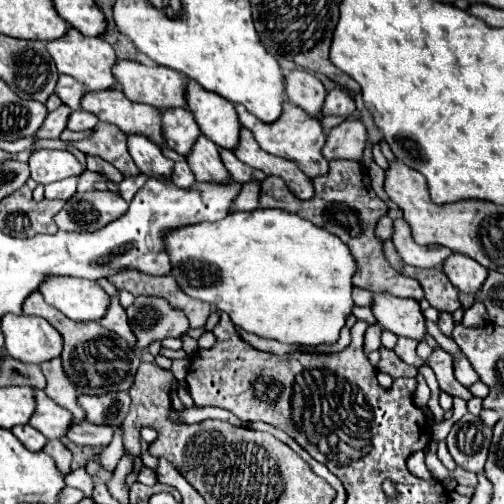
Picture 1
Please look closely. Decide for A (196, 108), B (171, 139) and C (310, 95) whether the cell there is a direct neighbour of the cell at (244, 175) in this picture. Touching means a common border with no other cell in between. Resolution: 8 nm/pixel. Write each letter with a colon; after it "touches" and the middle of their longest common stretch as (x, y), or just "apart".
A: touches (225, 147)
B: apart
C: apart

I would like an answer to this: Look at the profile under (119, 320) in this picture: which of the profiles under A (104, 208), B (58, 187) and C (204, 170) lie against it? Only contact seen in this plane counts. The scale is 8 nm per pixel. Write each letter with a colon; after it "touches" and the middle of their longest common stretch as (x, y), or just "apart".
A: apart
B: apart
C: apart

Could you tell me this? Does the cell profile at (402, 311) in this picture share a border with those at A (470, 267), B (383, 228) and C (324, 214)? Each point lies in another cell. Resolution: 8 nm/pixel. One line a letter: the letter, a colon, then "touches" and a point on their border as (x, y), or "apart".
A: apart
B: apart
C: touches (397, 295)

